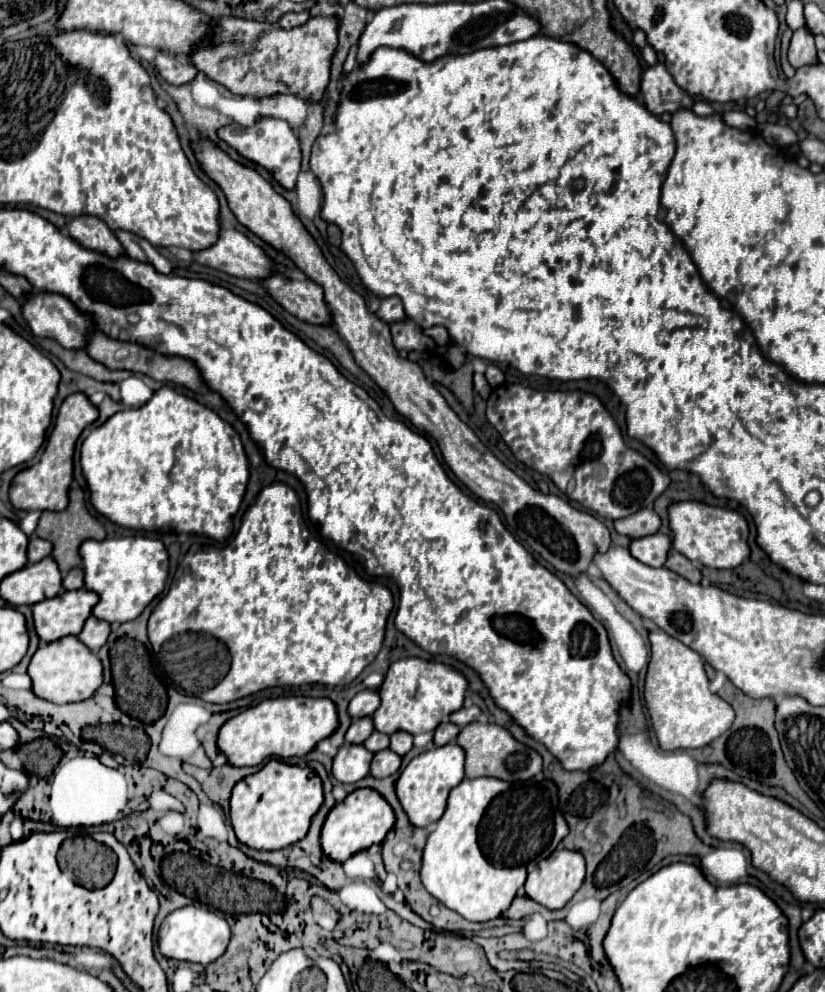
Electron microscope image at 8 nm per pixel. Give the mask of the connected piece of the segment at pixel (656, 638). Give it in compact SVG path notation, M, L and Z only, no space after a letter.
M652 628L648 640L650 664L646 672L644 700L660 748L690 750L712 744L734 722L734 708L710 690L702 656L660 628Z

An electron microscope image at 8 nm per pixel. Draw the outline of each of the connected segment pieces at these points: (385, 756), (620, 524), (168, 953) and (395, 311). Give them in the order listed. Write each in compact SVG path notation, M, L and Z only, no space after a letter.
M386 748L386 750L374 754L370 774L372 774L374 778L386 778L386 776L392 776L392 774L398 772L400 762L402 762L402 758L400 758L396 752L392 752L390 748Z
M642 508L634 516L626 516L626 518L614 522L616 532L624 534L632 540L656 534L660 530L660 526L662 526L662 520L652 508Z
M184 906L184 908L170 912L158 930L158 948L160 948L162 956L180 960L180 962L210 964L226 952L228 942L230 942L228 922L222 916L218 916L216 912L202 910L196 906Z
M392 296L392 298L384 298L376 314L378 314L378 318L382 318L382 320L388 322L388 324L406 318L404 308L402 308L402 302L400 302L396 296Z

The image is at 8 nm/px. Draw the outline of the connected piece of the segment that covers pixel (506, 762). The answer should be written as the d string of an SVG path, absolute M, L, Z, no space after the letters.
M470 722L462 728L458 736L458 744L466 752L466 778L478 776L492 776L500 780L530 780L538 772L542 772L542 758L536 750L520 744L506 728L498 724L484 724L484 722Z

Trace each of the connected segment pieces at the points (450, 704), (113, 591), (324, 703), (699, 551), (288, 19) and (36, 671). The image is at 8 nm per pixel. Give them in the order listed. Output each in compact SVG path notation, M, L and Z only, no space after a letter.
M422 658L398 660L388 668L386 680L380 688L382 704L372 716L374 726L378 732L384 734L394 734L398 730L404 730L414 736L422 732L434 732L436 726L446 716L462 708L466 690L468 690L466 676L448 664L428 662Z
M128 536L128 538L106 538L106 540L86 540L80 546L80 556L84 560L84 584L86 590L92 590L100 596L100 602L94 606L94 616L106 622L130 622L142 614L142 610L162 594L168 578L168 552L160 540L144 538L144 536Z
M270 698L230 718L218 734L218 748L234 766L258 766L266 758L306 756L338 728L336 704L330 698Z
M700 502L674 504L670 506L670 530L674 534L674 548L688 560L708 568L736 568L750 556L748 524L734 510L716 508Z
M290 12L290 14L282 16L282 20L278 24L288 30L288 28L296 28L296 26L306 24L308 18L310 18L310 12Z
M64 636L62 640L40 644L32 656L28 674L34 684L34 694L54 704L88 700L102 686L102 662L76 636Z

